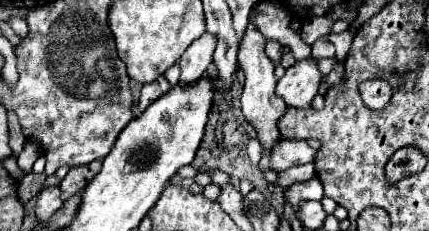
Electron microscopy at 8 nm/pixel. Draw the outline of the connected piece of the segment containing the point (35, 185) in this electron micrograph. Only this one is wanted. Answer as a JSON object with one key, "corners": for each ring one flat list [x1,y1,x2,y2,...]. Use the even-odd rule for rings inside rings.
{"corners":[[28,173,20,183,18,183,18,197,22,203,28,203,32,197,36,197,40,193,40,189,44,187,46,175,44,173]]}

